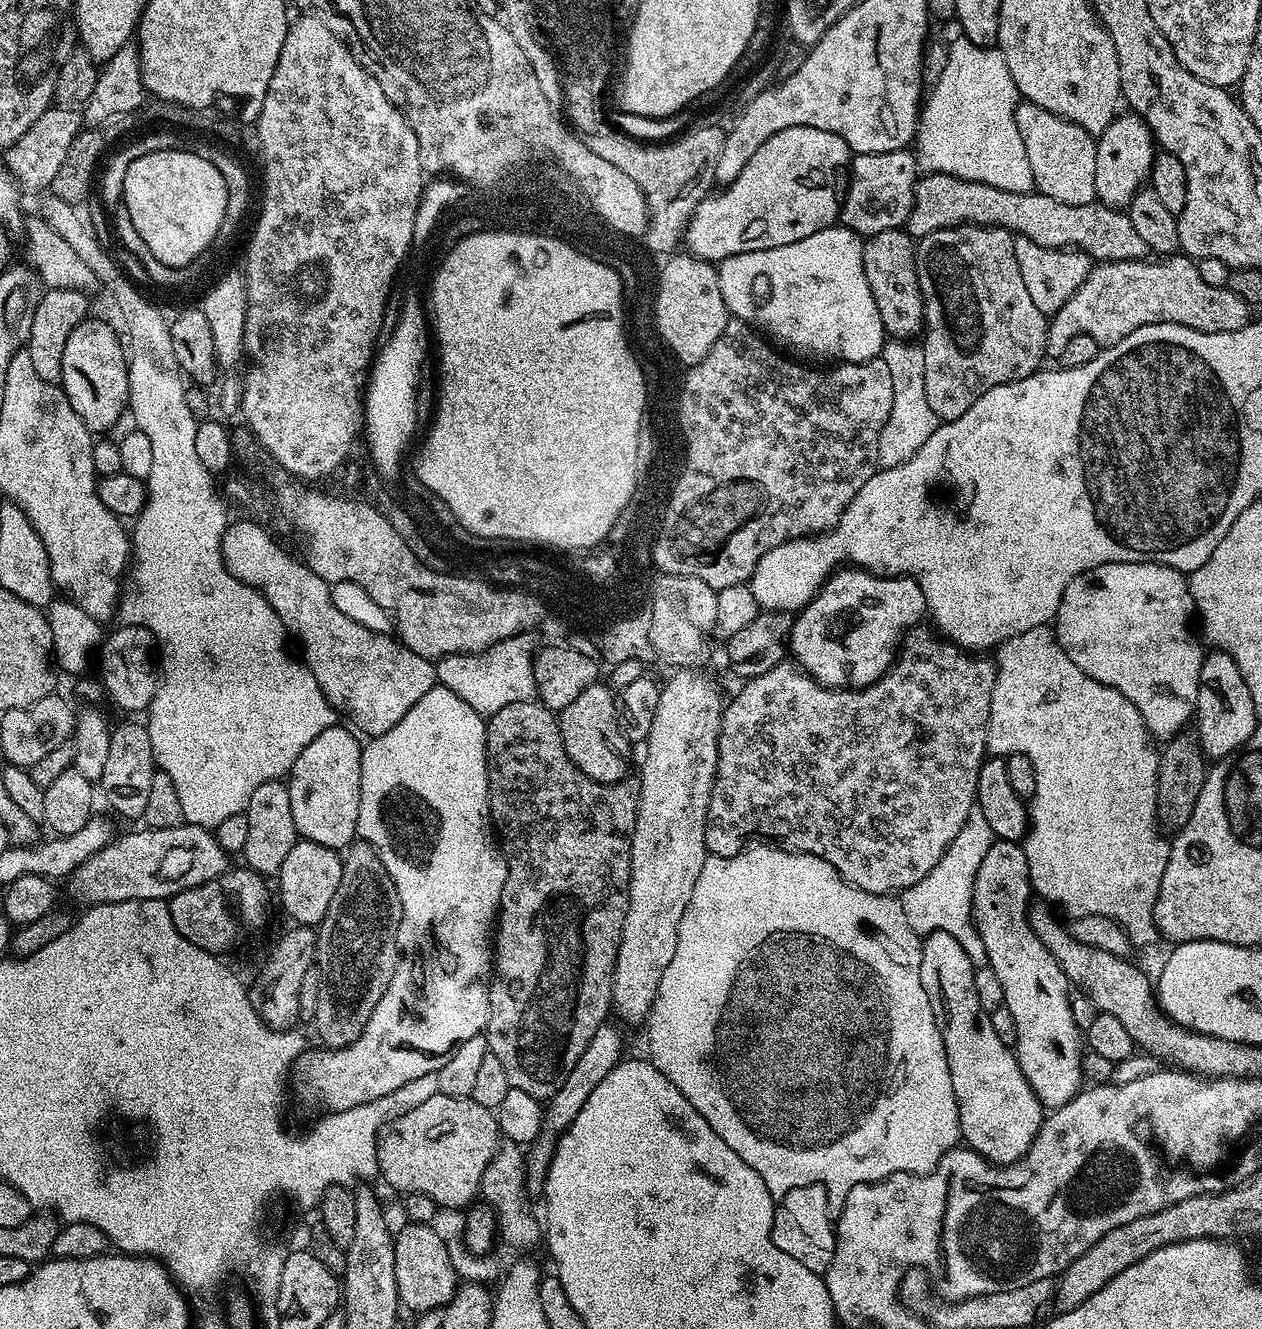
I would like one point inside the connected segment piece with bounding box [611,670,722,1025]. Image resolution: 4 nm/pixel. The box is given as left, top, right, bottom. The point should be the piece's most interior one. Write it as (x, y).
(680, 755)

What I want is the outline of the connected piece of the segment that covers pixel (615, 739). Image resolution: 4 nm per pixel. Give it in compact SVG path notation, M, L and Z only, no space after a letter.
M597 682L582 690L582 694L578 694L570 706L558 713L558 719L566 754L576 763L578 770L600 784L618 784L628 772L630 745L618 726L613 689L604 684Z

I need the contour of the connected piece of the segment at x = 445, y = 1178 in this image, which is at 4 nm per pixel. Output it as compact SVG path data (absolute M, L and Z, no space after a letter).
M436 1092L426 1102L414 1106L399 1116L389 1119L380 1129L376 1138L376 1157L380 1167L379 1175L392 1188L397 1188L400 1194L421 1192L430 1198L441 1209L467 1209L480 1196L482 1174L494 1158L496 1147L500 1145L500 1124L497 1113L486 1106L478 1106L466 1096L447 1096Z

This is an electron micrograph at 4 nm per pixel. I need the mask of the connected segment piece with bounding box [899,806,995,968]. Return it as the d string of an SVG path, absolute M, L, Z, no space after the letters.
M974 806L939 862L919 882L905 888L899 897L907 925L917 935L925 936L936 931L950 934L957 938L976 968L987 967L988 959L981 935L977 933L976 924L972 920L973 884L978 866L982 864L986 851L990 850L994 840L995 836L986 816L978 806Z

